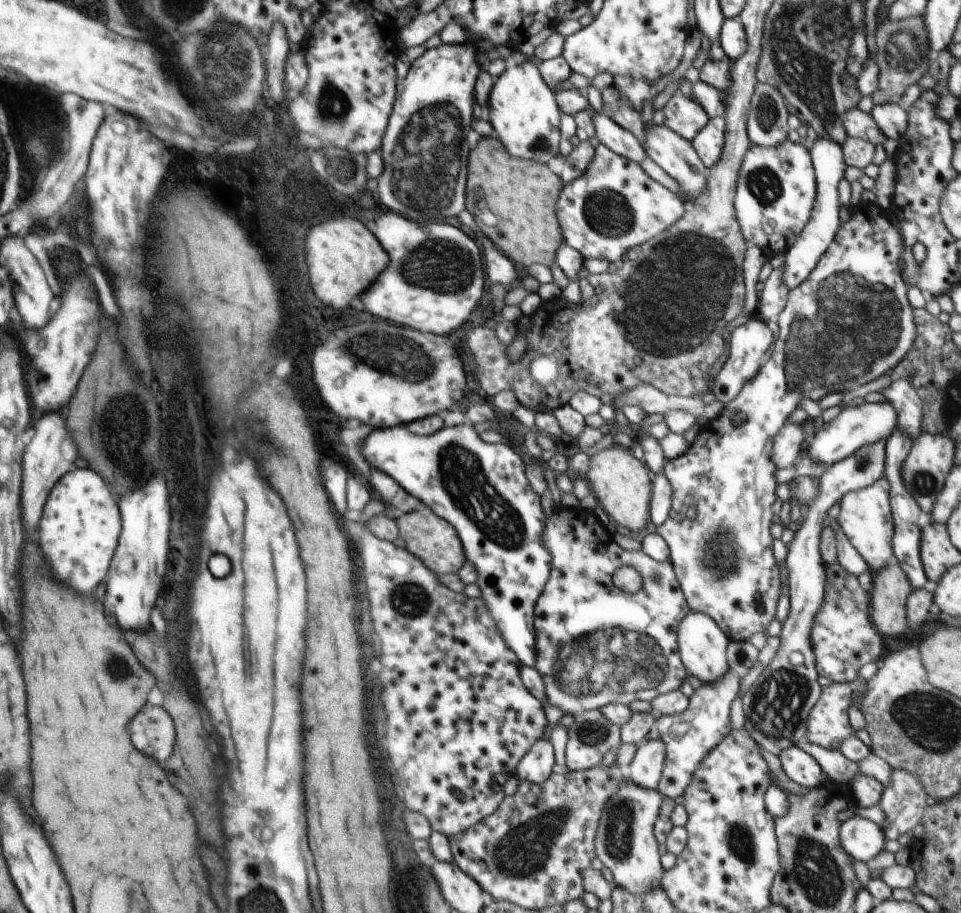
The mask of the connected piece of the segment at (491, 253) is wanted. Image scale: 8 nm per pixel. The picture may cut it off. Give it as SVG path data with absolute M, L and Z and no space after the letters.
M484 237L484 263L485 276L487 284L506 283L508 280L512 282L519 281L518 271L516 271L516 264L513 263L501 250L498 250L491 243L488 237Z

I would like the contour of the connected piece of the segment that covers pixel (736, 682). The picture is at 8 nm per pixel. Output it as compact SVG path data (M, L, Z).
M731 670L713 683L702 684L689 698L686 711L677 715L657 718L655 733L665 744L665 769L663 770L659 792L671 799L680 801L684 791L692 782L695 770L708 756L708 753L730 732L730 704L739 694L740 677Z

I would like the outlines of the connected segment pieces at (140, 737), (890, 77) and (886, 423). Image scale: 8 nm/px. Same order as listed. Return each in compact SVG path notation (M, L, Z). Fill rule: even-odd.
M146 704L132 718L130 736L140 752L164 762L174 750L175 724L164 707Z
M923 15L911 16L902 20L886 19L877 25L875 33L877 53L875 60L879 66L879 87L871 94L875 105L885 102L898 103L908 86L917 82L930 69L933 59L930 52L928 32Z
M891 402L864 403L848 406L832 422L824 423L819 432L811 436L806 444L805 454L814 460L832 466L845 458L851 457L859 448L887 440L897 428L897 412Z

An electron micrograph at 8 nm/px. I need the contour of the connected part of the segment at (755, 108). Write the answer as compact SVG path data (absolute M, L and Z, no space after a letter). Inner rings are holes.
M757 81L747 114L747 135L751 144L776 146L787 139L788 115L782 93L768 83Z

